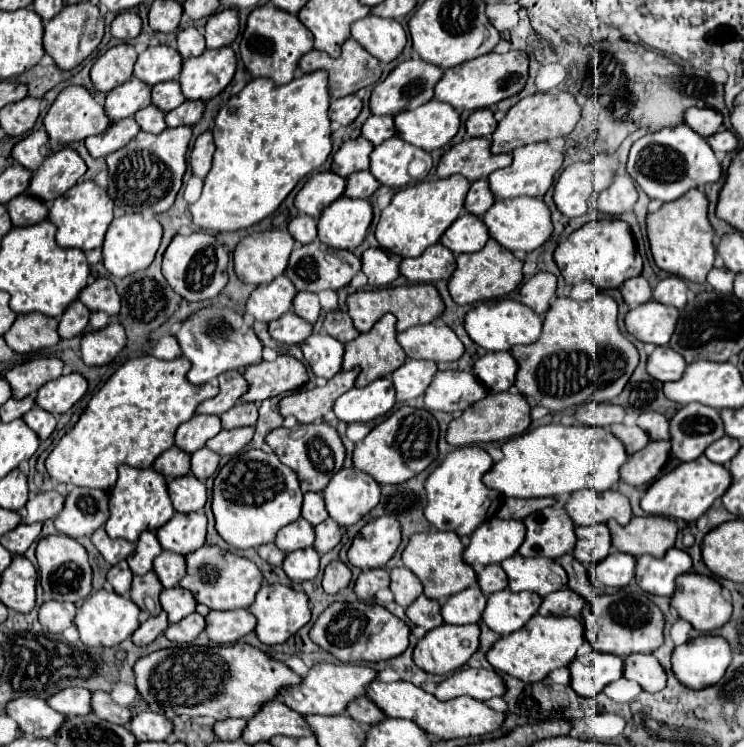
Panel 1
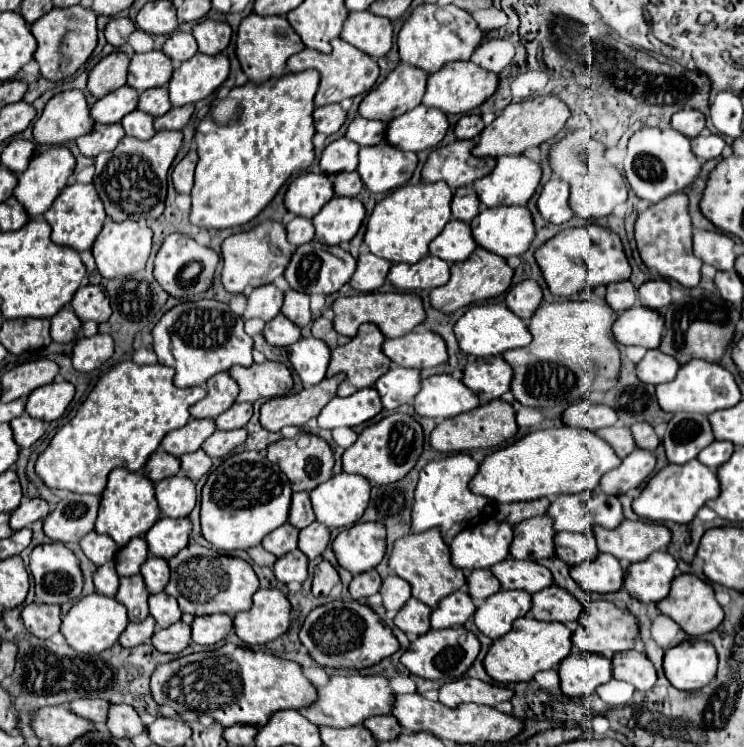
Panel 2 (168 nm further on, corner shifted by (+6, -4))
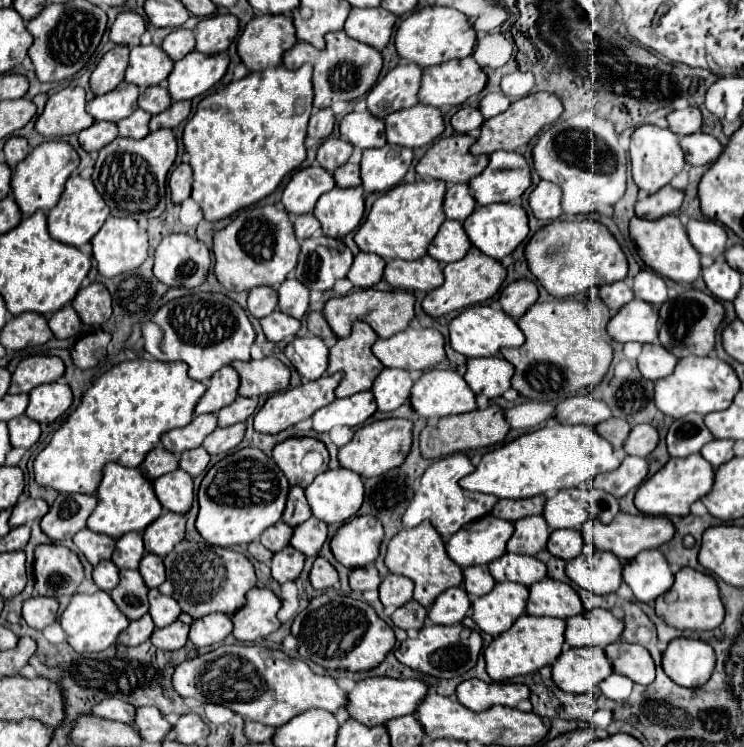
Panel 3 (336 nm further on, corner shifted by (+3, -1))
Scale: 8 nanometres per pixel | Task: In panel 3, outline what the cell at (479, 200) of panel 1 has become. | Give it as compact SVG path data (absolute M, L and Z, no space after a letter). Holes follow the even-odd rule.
M453 184L447 194L445 194L445 202L443 202L443 212L449 220L459 220L463 222L467 218L467 214L471 214L475 210L475 198L469 190L467 184Z

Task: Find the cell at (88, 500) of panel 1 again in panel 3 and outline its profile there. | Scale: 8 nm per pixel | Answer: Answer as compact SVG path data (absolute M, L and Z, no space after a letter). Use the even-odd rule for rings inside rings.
M59 494L49 512L41 518L41 530L53 540L73 538L85 528L97 500L91 494Z

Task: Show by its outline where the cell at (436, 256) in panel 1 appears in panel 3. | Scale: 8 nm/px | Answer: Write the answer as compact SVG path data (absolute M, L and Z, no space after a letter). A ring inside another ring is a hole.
M425 254L423 258L413 262L407 262L407 260L387 262L385 280L399 290L429 292L443 284L443 270L435 258Z

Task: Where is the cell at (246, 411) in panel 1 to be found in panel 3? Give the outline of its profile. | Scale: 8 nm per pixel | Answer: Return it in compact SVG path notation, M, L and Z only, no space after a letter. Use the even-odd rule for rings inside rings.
M237 396L229 406L221 408L217 412L219 426L231 426L231 424L237 424L237 422L245 422L255 412L255 406L257 406L257 402L253 398Z

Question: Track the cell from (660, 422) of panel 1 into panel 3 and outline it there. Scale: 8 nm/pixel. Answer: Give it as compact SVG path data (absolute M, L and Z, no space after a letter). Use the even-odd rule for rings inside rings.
M639 424L639 426L631 428L631 432L627 436L627 442L623 444L623 450L629 456L645 458L647 454L651 454L655 450L657 442L659 442L657 430L651 424Z

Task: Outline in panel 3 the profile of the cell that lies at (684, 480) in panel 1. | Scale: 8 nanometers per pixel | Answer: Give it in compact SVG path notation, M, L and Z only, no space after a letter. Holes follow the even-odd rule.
M691 454L687 458L671 458L657 474L647 478L637 488L635 506L639 512L651 516L687 516L689 506L711 490L713 474L713 466L701 454Z

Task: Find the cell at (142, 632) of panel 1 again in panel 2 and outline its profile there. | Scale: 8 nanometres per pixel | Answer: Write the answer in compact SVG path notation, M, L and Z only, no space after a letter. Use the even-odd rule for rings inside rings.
M148 615L142 623L130 623L126 631L120 635L120 645L122 647L136 647L144 641L148 641L156 631L156 621L152 615Z

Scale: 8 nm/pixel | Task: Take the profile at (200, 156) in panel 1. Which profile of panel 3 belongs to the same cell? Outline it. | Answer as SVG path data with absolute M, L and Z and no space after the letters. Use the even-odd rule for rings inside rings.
M179 164L171 176L169 176L169 188L171 188L171 202L181 204L185 198L191 196L191 184L193 184L193 170L189 164Z

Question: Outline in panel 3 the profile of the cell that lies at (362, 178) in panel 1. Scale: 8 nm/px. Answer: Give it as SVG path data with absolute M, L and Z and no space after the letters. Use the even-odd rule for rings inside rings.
M343 164L339 170L333 172L333 178L339 188L351 188L351 186L361 186L361 176L359 176L359 164Z

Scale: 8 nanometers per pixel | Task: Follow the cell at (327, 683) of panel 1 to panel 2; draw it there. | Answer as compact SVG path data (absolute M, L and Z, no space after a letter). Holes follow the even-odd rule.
M332 675L322 687L316 687L318 699L312 705L300 709L300 713L314 725L350 727L362 723L372 715L388 715L392 709L394 693L388 687L388 679L382 675Z

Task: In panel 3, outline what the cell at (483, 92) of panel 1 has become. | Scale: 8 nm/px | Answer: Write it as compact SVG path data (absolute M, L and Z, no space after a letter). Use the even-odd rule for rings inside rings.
M467 56L463 60L449 60L423 70L419 88L419 102L435 108L461 106L469 96L485 88L487 76L481 66Z

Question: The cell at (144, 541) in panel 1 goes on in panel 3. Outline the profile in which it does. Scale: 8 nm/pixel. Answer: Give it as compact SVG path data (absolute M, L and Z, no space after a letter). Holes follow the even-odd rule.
M131 532L131 534L125 534L123 538L117 540L113 562L115 562L117 568L137 570L137 566L139 566L143 556L145 556L145 548L143 548L141 534L139 532Z

